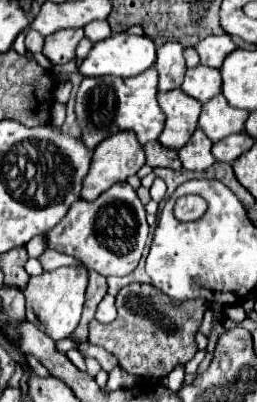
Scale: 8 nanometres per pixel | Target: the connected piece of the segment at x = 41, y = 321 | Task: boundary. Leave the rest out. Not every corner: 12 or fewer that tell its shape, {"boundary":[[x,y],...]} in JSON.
{"boundary":[[89,271],[31,277],[27,321],[55,341],[79,325]]}

